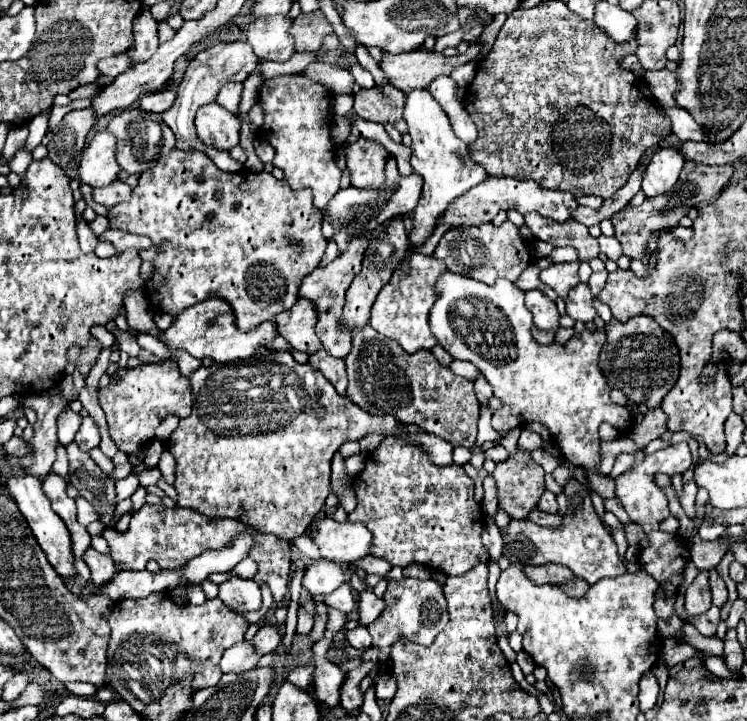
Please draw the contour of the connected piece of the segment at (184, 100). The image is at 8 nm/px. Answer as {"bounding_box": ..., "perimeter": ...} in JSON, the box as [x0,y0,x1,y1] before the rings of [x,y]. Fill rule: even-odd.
{"bounding_box":[163,42,259,173],"perimeter":[[[219,42],[215,44],[213,48],[209,50],[203,50],[199,52],[191,62],[189,62],[189,68],[177,88],[177,100],[175,104],[163,114],[163,122],[175,132],[175,138],[177,138],[177,148],[179,150],[198,150],[205,153],[215,165],[224,172],[235,173],[243,169],[244,165],[233,160],[228,151],[218,150],[212,146],[205,145],[195,130],[195,124],[193,124],[193,116],[197,112],[199,106],[207,104],[207,102],[213,102],[219,94],[219,90],[225,86],[225,84],[231,84],[231,82],[245,82],[247,76],[255,70],[255,66],[259,64],[259,58],[255,56],[253,48],[247,44],[247,42],[231,42],[231,44],[225,44],[225,42]]]}

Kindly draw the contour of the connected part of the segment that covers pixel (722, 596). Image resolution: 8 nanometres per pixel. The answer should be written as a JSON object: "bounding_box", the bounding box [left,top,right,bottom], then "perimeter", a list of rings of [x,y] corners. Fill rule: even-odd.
{"bounding_box":[709,568,727,608],"perimeter":[[[715,568],[709,570],[709,584],[711,584],[711,592],[713,592],[713,604],[721,608],[727,600],[727,588],[725,588],[725,584]]]}

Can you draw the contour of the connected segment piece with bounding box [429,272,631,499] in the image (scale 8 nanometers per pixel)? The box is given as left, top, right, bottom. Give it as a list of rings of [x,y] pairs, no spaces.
[[[445,272],[437,280],[439,298],[431,308],[429,324],[431,332],[437,336],[439,344],[453,356],[461,360],[469,360],[475,364],[493,386],[493,396],[503,402],[503,408],[493,412],[493,428],[499,436],[519,426],[519,416],[525,422],[541,422],[547,426],[553,444],[559,448],[561,456],[573,466],[581,466],[587,472],[590,489],[603,499],[606,498],[606,488],[615,488],[612,478],[599,474],[599,436],[597,426],[601,422],[629,422],[631,412],[625,406],[613,404],[609,398],[609,384],[599,368],[599,352],[605,344],[605,332],[585,330],[583,334],[575,334],[565,346],[539,346],[531,336],[531,312],[525,308],[525,292],[519,290],[511,280],[499,278],[495,286],[487,286],[477,280],[469,280],[465,276]]]

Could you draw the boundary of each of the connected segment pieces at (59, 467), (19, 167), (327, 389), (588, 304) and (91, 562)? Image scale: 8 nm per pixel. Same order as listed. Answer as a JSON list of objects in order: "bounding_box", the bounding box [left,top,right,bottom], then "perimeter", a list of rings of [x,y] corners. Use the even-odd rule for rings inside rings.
[{"bounding_box":[51,443,69,484],"perimeter":[[[58,443],[56,448],[56,460],[54,461],[51,471],[64,477],[69,484],[69,463],[66,449],[63,445]]]},{"bounding_box":[9,146,31,180],"perimeter":[[[23,146],[17,150],[13,160],[9,162],[9,168],[11,168],[11,172],[19,174],[19,178],[23,180],[23,172],[27,172],[27,164],[31,164],[31,152]]]},{"bounding_box":[167,350,453,540],"perimeter":[[[279,350],[271,356],[251,356],[231,364],[201,366],[189,376],[193,390],[193,410],[179,422],[179,428],[169,436],[167,450],[177,460],[175,488],[179,494],[177,504],[189,506],[205,516],[237,518],[251,524],[259,532],[275,534],[283,540],[301,536],[313,518],[323,508],[329,494],[329,464],[335,450],[347,440],[359,440],[371,432],[409,436],[421,444],[431,460],[439,466],[451,464],[453,446],[435,434],[407,434],[399,430],[399,420],[393,416],[371,416],[351,400],[339,396],[333,384],[311,364],[299,364],[291,352]],[[303,390],[307,394],[307,408],[303,412]]]},{"bounding_box":[565,282,597,322],"perimeter":[[[583,282],[577,284],[577,286],[569,292],[565,304],[567,304],[567,314],[569,314],[573,320],[591,322],[591,320],[597,318],[597,310],[593,308],[593,294],[591,294],[589,286],[583,284]]]},{"bounding_box":[83,546,115,586],"perimeter":[[[93,546],[83,554],[83,560],[85,560],[85,564],[91,570],[91,582],[95,586],[107,584],[115,576],[115,562],[113,562],[113,558],[107,556],[107,554],[99,554]]]}]

